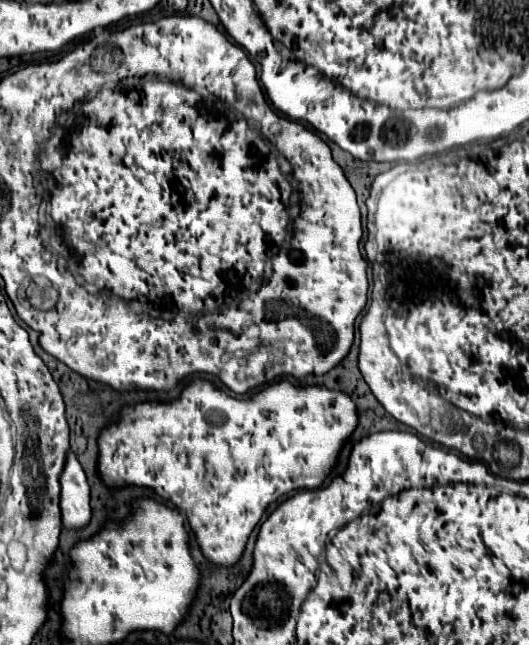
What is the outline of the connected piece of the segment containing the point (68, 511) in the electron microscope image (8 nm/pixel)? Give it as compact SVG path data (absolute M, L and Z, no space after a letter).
M68 452L60 476L60 510L66 528L84 528L90 522L90 486L74 452Z

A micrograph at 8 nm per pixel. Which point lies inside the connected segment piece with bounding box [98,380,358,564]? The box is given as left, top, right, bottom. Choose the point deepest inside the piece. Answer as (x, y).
(221, 460)

